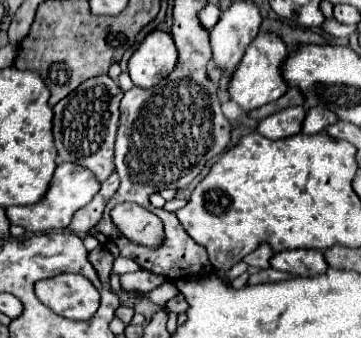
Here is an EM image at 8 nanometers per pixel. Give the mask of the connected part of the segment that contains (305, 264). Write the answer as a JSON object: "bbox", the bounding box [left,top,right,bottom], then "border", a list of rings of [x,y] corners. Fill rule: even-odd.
{"bbox":[270,249,328,277],"border":[[[292,249],[276,253],[270,265],[278,271],[286,271],[298,277],[314,277],[328,271],[324,253],[318,249]]]}

